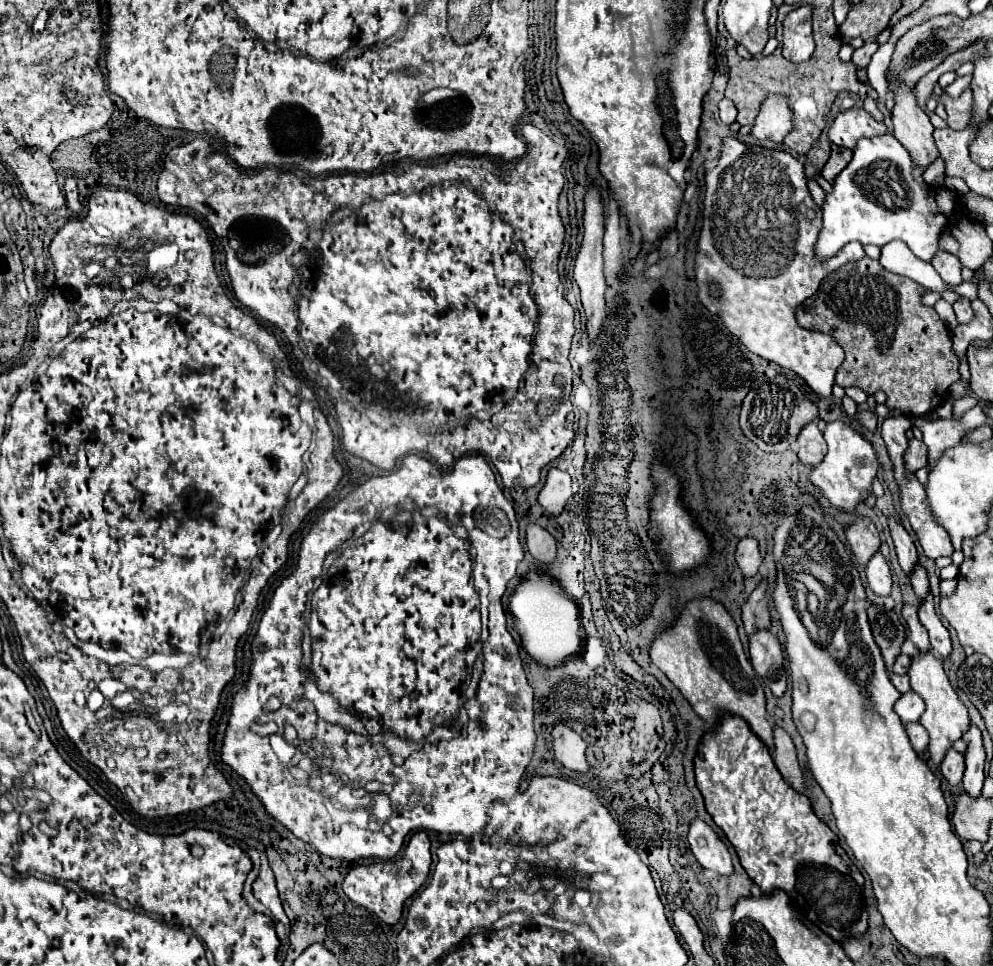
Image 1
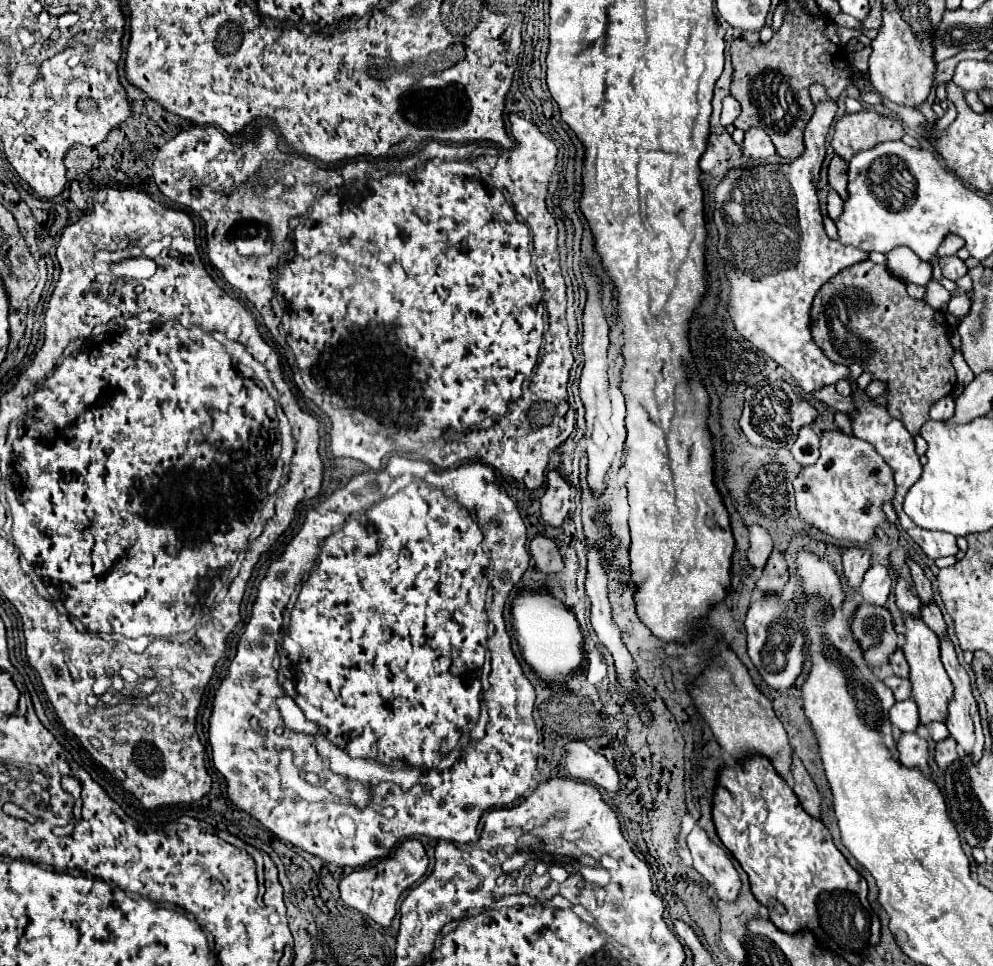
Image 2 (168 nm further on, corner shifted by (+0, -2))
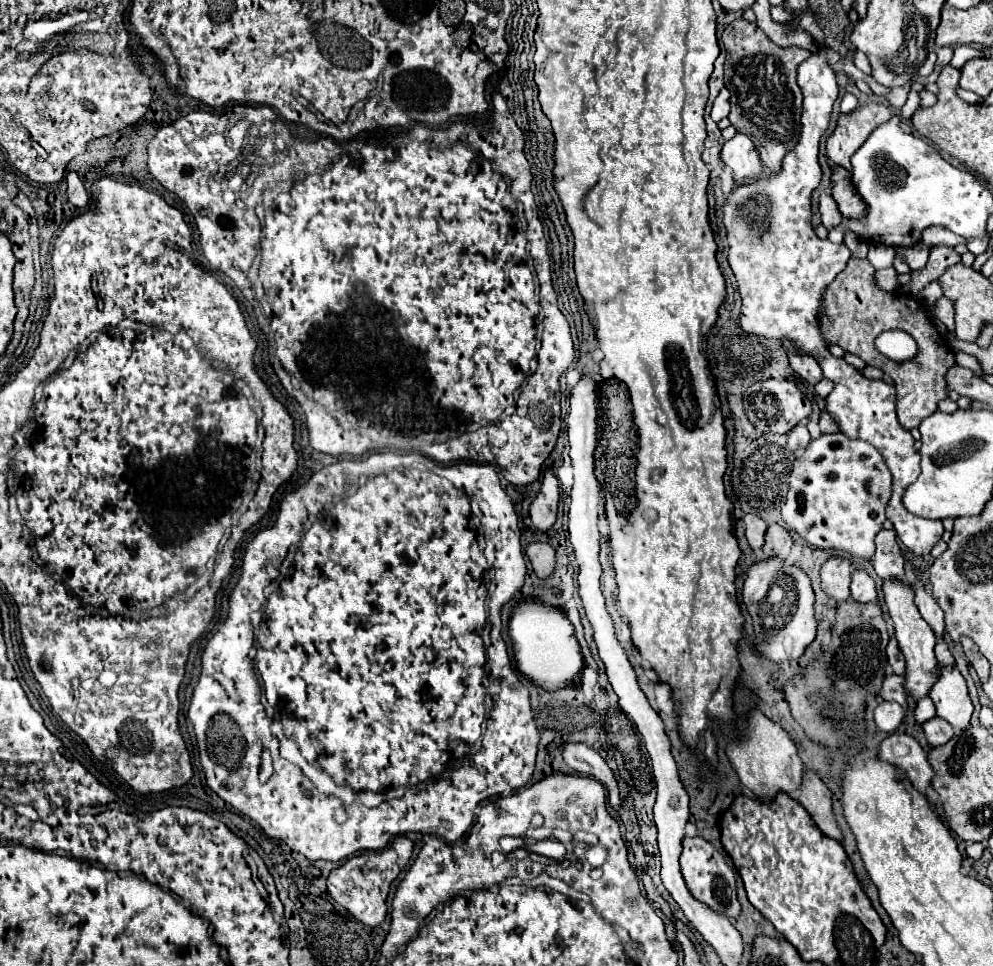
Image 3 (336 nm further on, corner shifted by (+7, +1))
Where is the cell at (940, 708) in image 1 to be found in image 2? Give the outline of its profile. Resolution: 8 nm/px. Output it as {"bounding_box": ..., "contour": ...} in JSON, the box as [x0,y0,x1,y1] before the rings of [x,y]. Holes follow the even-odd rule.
{"bounding_box":[902,614,952,724],"contour":[[[902,614],[906,624],[906,644],[902,646],[904,656],[910,664],[910,682],[912,682],[912,698],[918,704],[920,710],[920,724],[928,722],[944,722],[944,716],[948,716],[948,700],[952,698],[952,682],[944,670],[944,664],[940,660],[940,638],[934,634],[918,616]]]}

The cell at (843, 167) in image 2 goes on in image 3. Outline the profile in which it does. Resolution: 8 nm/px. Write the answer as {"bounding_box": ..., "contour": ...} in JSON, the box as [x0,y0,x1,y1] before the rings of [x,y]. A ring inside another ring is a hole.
{"bounding_box":[831,167,865,219],"contour":[[[833,167],[831,169],[831,195],[839,205],[839,211],[843,213],[843,217],[849,219],[859,219],[865,211],[863,199],[861,195],[855,191],[853,183],[851,183],[851,173],[843,167]]]}

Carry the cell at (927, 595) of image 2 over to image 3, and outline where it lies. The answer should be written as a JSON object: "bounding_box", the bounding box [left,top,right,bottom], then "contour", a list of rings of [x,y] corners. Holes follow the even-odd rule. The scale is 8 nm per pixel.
{"bounding_box":[915,587,945,637],"contour":[[[915,587],[915,603],[923,615],[923,619],[933,627],[935,635],[941,637],[945,623],[943,623],[943,611],[937,605],[937,601],[923,589],[923,587]]]}

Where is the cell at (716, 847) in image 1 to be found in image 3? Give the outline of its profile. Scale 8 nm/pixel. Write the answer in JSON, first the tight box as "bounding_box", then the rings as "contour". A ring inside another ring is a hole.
{"bounding_box":[681,837,741,919],"contour":[[[685,837],[683,839],[681,873],[695,899],[707,903],[711,909],[715,909],[717,913],[721,913],[729,919],[735,919],[739,915],[741,905],[739,905],[737,893],[735,893],[735,873],[725,863],[723,855],[711,843],[707,843],[703,837]]]}

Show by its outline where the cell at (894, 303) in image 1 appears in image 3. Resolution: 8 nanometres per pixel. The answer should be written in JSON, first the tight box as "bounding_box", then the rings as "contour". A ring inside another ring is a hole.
{"bounding_box":[819,257,955,431],"contour":[[[851,257],[847,267],[827,285],[821,299],[819,329],[827,345],[839,345],[845,353],[861,357],[867,365],[887,373],[897,389],[897,419],[903,429],[911,431],[937,411],[937,403],[947,397],[945,373],[955,365],[953,351],[945,337],[933,329],[933,315],[929,305],[907,293],[891,293],[877,289],[873,281],[875,267],[867,259]],[[885,331],[905,331],[917,343],[917,355],[907,361],[893,361],[877,351],[875,339]]]}

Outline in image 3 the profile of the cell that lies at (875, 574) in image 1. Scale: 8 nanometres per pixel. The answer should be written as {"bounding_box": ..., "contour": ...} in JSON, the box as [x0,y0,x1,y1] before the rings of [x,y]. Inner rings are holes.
{"bounding_box":[851,569,877,603],"contour":[[[865,569],[853,571],[853,583],[851,583],[851,597],[859,603],[869,603],[877,601],[877,591],[875,591],[875,581]]]}

